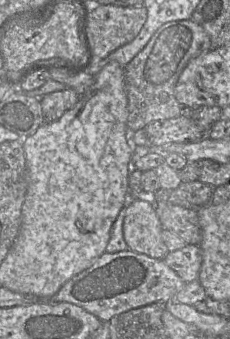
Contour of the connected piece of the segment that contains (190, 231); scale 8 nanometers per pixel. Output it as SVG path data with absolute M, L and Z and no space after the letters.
M155 200L154 207L163 229L176 233L186 244L199 245L202 232L197 209L188 209L162 200Z

